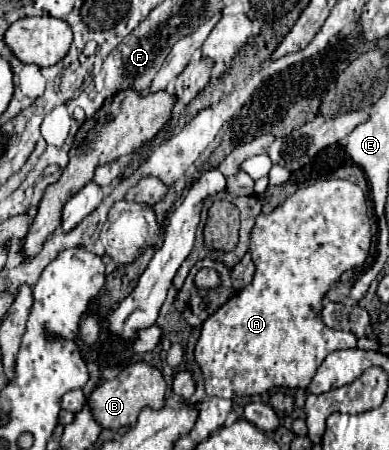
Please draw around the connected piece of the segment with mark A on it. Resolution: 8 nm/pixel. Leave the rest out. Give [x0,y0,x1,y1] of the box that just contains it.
[194,181,372,397]

